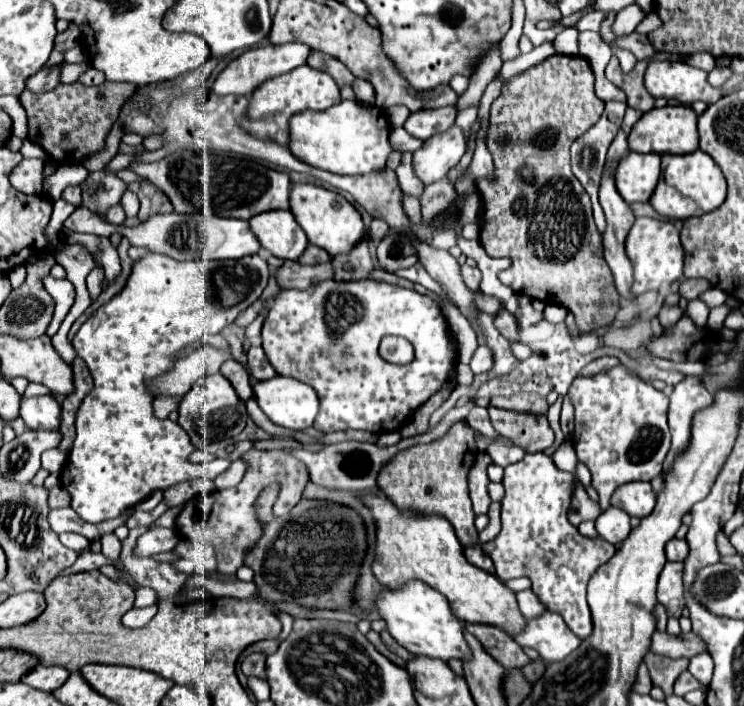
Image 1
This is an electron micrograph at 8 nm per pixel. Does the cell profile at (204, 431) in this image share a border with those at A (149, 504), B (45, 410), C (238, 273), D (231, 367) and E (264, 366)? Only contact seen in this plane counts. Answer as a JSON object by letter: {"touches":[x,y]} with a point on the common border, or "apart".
{"A":"apart","B":"apart","C":{"touches":[187,434]},"D":{"touches":[232,386]},"E":"apart"}

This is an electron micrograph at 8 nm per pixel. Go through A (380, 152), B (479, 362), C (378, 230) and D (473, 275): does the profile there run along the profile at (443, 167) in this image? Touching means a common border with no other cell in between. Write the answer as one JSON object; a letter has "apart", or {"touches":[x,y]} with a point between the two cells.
{"A":"apart","B":"apart","C":"apart","D":"apart"}

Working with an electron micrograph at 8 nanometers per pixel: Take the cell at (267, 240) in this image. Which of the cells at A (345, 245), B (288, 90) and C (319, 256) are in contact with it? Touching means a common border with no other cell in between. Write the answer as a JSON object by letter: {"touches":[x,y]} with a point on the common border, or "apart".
{"A":{"touches":[300,225]},"B":"apart","C":{"touches":[303,252]}}

